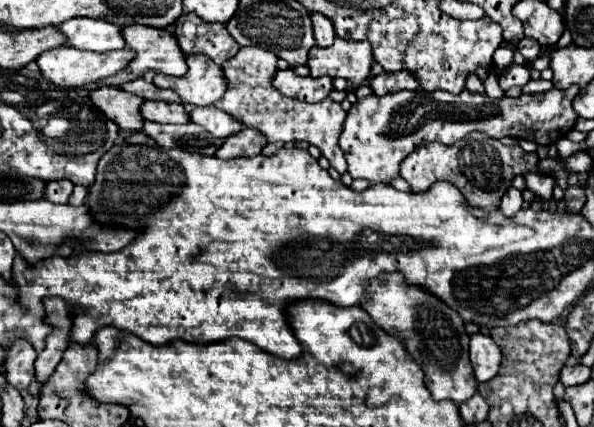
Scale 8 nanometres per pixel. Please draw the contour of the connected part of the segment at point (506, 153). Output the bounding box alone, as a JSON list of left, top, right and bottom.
[400,134,538,210]

